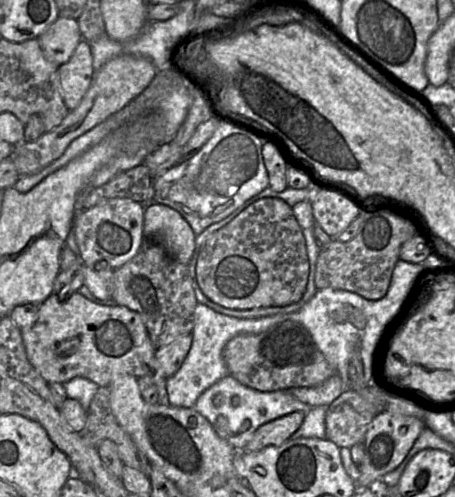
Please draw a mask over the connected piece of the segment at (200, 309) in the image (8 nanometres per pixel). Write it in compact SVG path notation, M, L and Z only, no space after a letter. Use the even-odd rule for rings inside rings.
M198 303L194 311L192 344L190 350L177 372L168 378L166 390L169 405L192 408L198 397L209 387L228 375L223 360L225 345L238 335L256 335L284 322L283 315L246 319L220 314L204 304Z

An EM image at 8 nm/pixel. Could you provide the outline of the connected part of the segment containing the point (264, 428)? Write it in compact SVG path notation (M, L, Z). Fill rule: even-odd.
M296 411L261 425L242 451L256 452L283 444L300 428L305 416L304 412Z

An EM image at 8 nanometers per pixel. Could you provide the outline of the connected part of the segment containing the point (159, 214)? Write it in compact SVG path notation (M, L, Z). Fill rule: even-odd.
M153 201L147 203L144 235L159 242L174 260L189 265L195 248L195 233L178 211Z

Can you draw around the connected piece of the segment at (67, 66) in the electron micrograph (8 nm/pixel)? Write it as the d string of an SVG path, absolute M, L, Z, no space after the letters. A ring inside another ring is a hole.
M81 40L69 60L59 66L60 89L69 110L80 104L93 78L91 48L87 41Z

